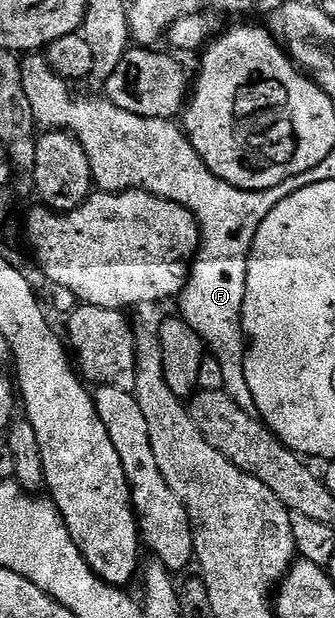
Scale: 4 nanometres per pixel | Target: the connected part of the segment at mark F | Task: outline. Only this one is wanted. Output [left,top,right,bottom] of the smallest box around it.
[21,52,310,407]

